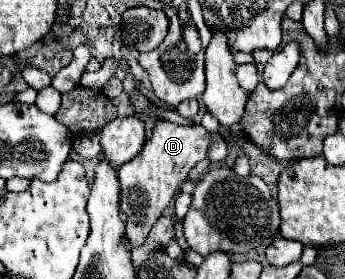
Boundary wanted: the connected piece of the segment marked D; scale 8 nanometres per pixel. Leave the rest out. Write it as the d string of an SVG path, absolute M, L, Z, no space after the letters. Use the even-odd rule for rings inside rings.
M158 120L152 128L152 136L146 140L138 156L118 168L120 180L120 210L128 216L126 238L130 246L142 244L162 210L170 204L172 196L180 190L188 172L206 156L210 134L202 126L178 126Z

